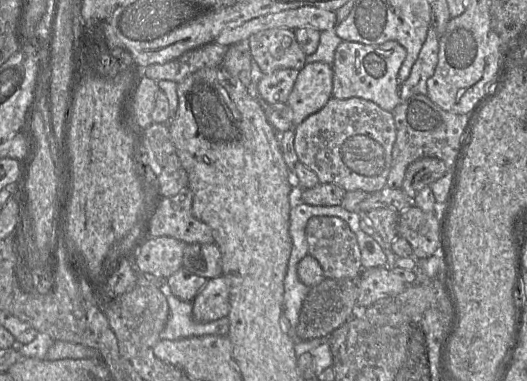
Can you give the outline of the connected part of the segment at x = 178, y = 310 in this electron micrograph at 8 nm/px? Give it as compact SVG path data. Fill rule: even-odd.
M164 283L163 293L167 297L169 318L164 330L160 334L160 339L174 341L206 335L228 335L230 327L228 317L223 317L209 323L196 323L192 317L192 302L181 301L172 295L171 292L165 290Z

